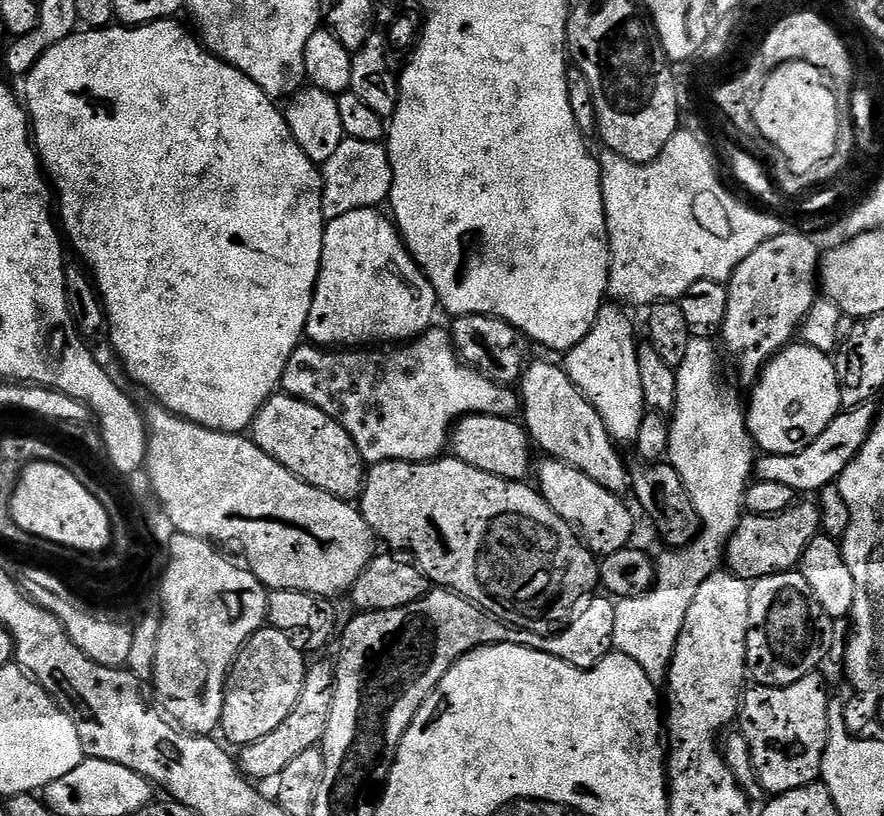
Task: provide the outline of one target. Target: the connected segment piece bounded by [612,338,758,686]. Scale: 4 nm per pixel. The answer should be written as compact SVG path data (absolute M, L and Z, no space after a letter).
M694 338L686 350L686 359L682 366L675 369L678 378L678 402L675 412L670 416L670 446L666 457L667 463L671 464L673 470L682 478L698 510L700 532L692 544L665 551L665 556L655 565L656 579L647 592L640 596L625 596L615 601L613 649L626 654L626 658L634 658L634 662L642 666L646 678L650 678L658 686L667 681L668 671L676 653L676 643L682 634L682 622L686 622L686 610L690 610L690 602L694 602L698 586L702 586L702 582L706 582L706 578L710 578L721 567L730 538L745 515L744 494L753 479L758 459L758 449L751 432L748 431L745 405L739 404L732 397L731 390L724 388L724 380L720 377L720 356L712 343L708 338Z

